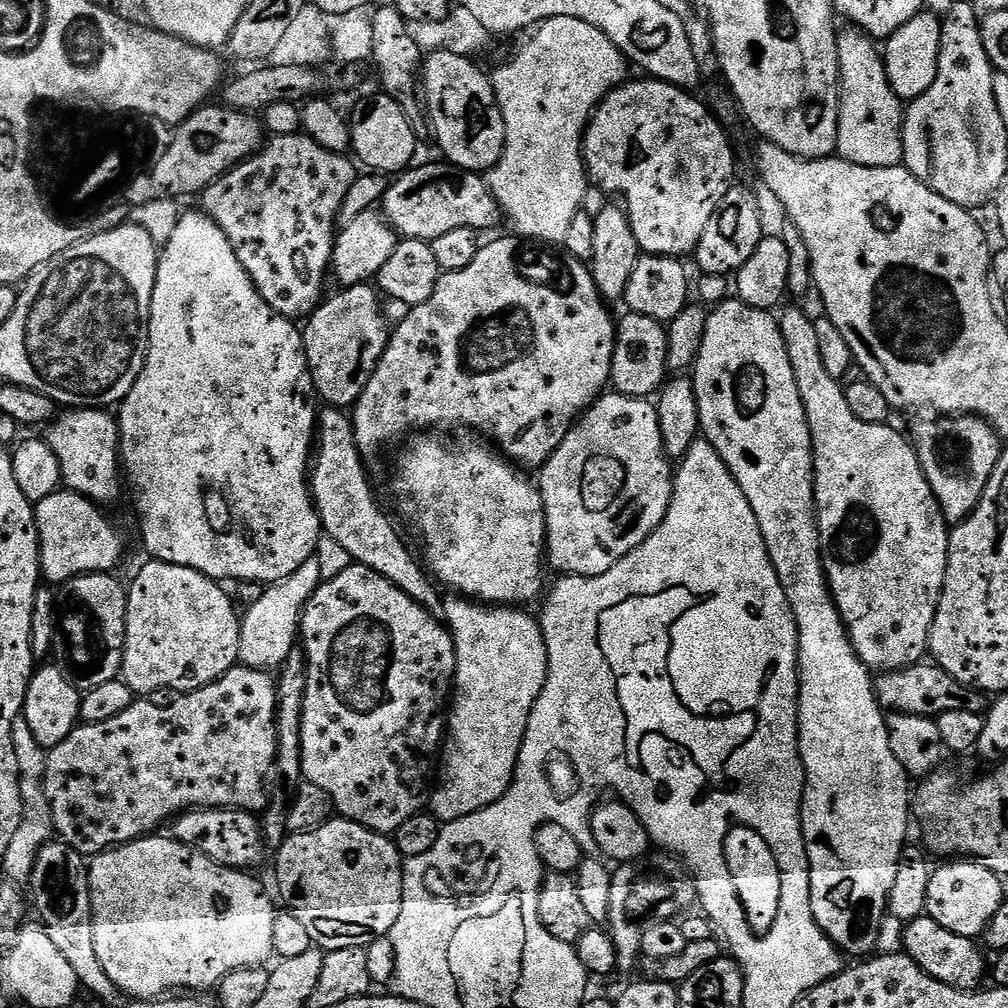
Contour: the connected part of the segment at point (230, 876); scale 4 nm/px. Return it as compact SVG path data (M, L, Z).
M149 834L132 840L129 844L118 844L108 851L99 853L90 860L88 881L92 891L92 917L94 918L94 946L98 950L98 958L102 961L102 970L110 974L110 982L118 986L125 997L137 1000L159 1000L165 994L176 994L179 988L212 988L215 989L220 979L228 972L239 968L259 968L267 965L268 959L273 959L274 953L274 918L277 905L272 905L270 897L264 893L264 888L247 871L238 868L228 868L224 864L215 864L209 856L200 852L191 844L183 844L180 840L165 834Z

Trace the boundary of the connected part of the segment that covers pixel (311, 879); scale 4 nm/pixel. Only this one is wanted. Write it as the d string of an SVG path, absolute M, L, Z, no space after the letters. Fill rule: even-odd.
M330 818L325 824L307 832L292 832L289 837L279 845L276 884L280 887L281 898L288 903L285 905L312 931L313 945L325 950L342 950L391 933L402 910L404 893L405 861L396 849L395 839L343 818Z

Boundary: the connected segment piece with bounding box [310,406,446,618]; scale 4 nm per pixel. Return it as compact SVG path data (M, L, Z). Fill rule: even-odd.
M325 407L318 416L317 450L310 470L310 487L323 533L346 549L357 564L382 574L435 617L446 610L427 569L410 552L374 498L353 434L351 417L339 408Z

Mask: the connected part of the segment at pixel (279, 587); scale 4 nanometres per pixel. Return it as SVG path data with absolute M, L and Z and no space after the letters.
M317 555L312 556L294 574L285 580L277 580L275 584L265 587L262 598L258 602L247 605L243 609L240 622L240 659L239 663L246 668L263 668L272 670L283 665L292 648L297 647L300 636L300 617L304 615L304 607L322 583L322 569Z

